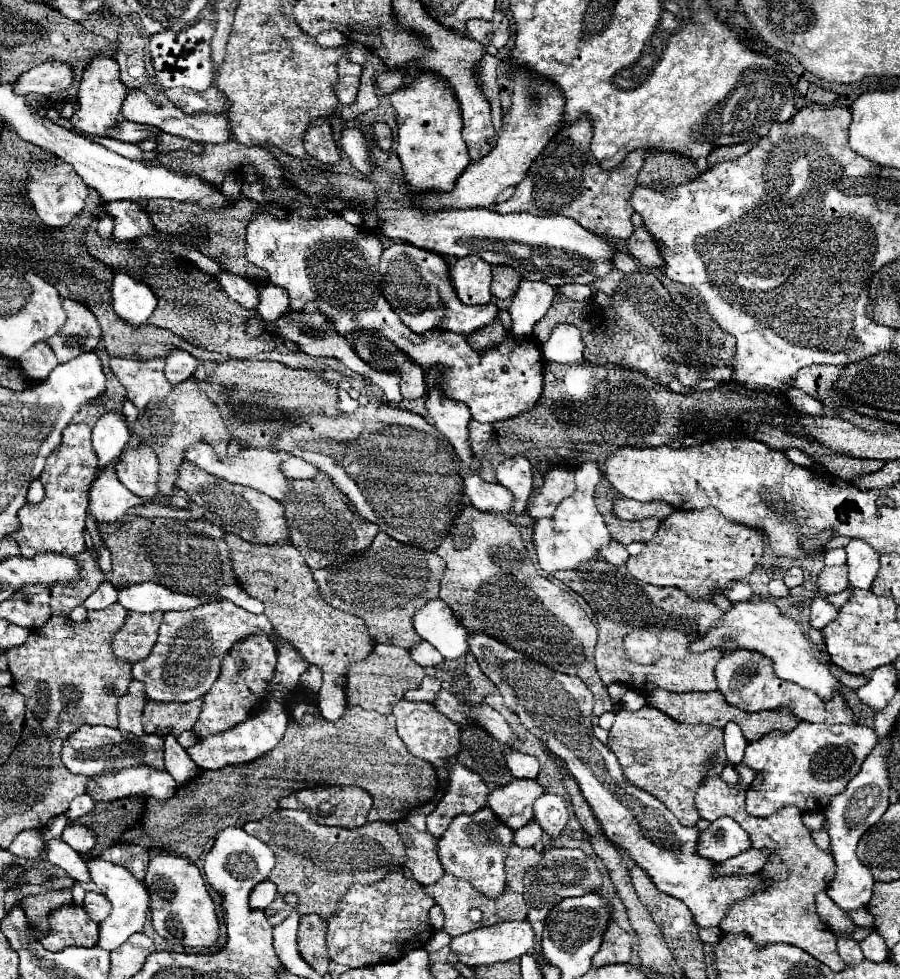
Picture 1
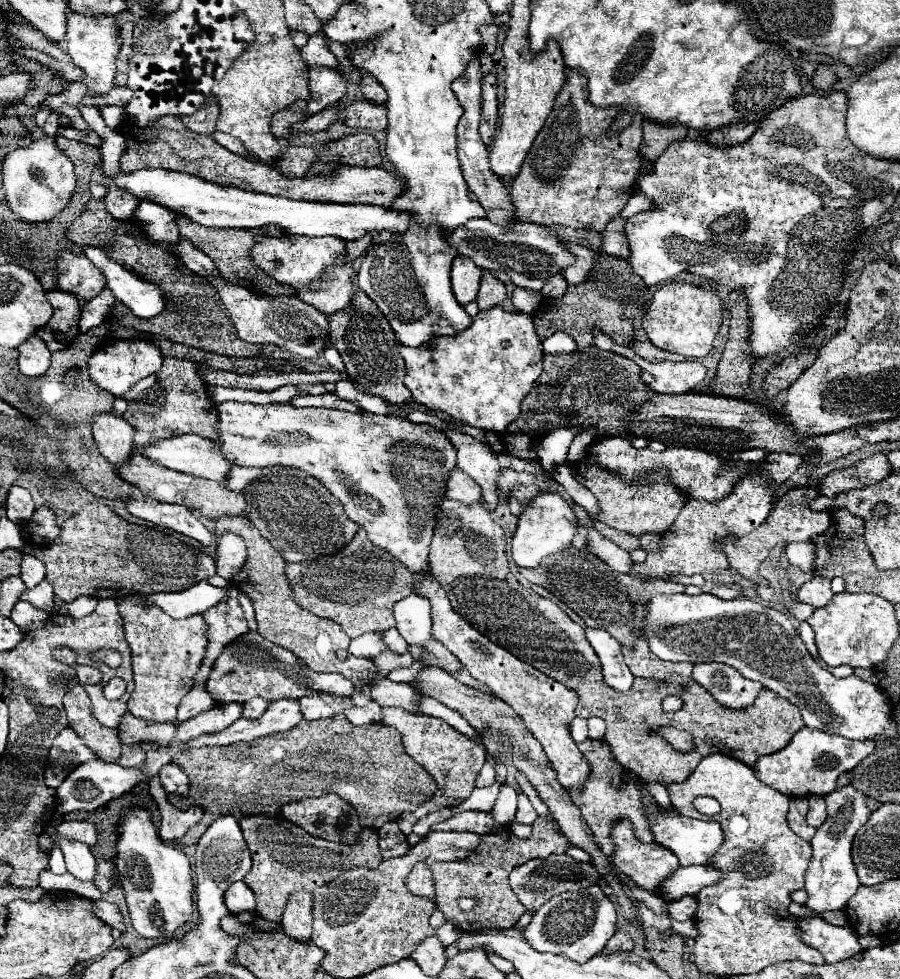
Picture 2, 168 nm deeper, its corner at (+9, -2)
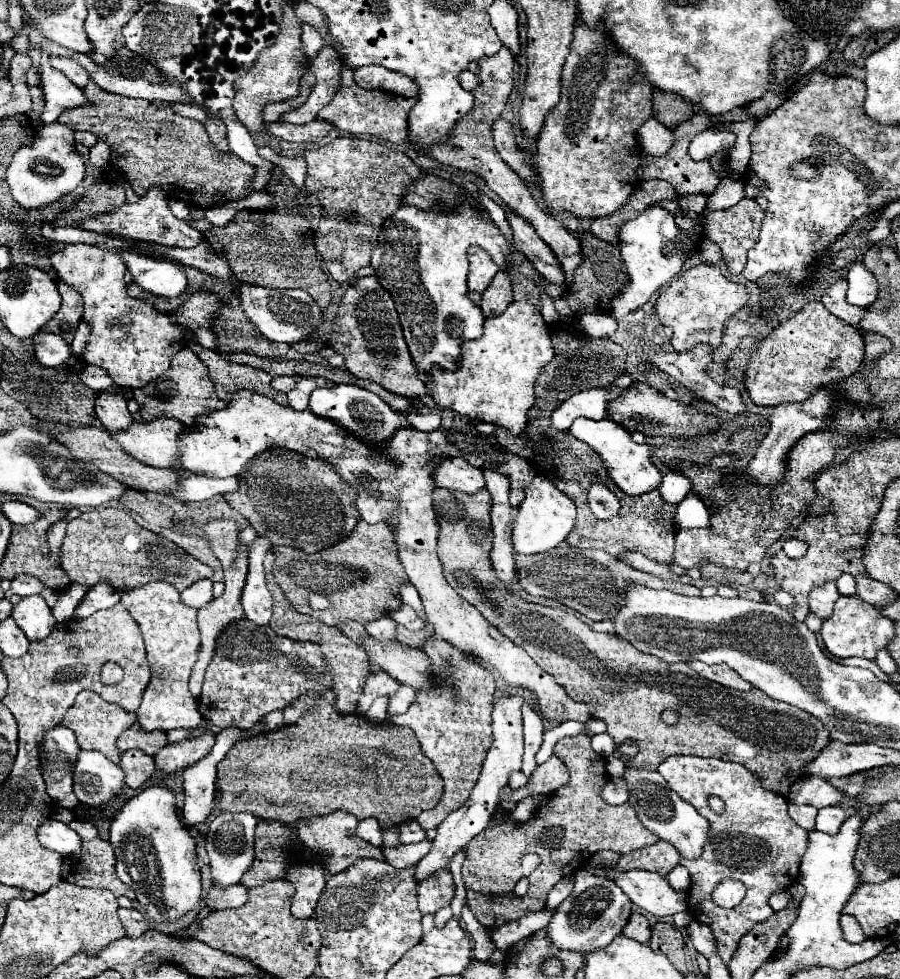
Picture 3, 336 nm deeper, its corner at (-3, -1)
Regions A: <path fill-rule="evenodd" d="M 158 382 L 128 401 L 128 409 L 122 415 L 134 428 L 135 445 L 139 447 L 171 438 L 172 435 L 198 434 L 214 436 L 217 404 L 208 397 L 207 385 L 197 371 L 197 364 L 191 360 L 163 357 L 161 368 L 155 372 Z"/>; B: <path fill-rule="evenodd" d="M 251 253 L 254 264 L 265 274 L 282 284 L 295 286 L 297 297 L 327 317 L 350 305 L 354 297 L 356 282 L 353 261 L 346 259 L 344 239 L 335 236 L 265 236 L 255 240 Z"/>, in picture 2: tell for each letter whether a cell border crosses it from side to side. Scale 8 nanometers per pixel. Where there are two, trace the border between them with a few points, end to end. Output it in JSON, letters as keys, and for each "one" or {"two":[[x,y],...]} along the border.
{"A":"one","B":"one"}

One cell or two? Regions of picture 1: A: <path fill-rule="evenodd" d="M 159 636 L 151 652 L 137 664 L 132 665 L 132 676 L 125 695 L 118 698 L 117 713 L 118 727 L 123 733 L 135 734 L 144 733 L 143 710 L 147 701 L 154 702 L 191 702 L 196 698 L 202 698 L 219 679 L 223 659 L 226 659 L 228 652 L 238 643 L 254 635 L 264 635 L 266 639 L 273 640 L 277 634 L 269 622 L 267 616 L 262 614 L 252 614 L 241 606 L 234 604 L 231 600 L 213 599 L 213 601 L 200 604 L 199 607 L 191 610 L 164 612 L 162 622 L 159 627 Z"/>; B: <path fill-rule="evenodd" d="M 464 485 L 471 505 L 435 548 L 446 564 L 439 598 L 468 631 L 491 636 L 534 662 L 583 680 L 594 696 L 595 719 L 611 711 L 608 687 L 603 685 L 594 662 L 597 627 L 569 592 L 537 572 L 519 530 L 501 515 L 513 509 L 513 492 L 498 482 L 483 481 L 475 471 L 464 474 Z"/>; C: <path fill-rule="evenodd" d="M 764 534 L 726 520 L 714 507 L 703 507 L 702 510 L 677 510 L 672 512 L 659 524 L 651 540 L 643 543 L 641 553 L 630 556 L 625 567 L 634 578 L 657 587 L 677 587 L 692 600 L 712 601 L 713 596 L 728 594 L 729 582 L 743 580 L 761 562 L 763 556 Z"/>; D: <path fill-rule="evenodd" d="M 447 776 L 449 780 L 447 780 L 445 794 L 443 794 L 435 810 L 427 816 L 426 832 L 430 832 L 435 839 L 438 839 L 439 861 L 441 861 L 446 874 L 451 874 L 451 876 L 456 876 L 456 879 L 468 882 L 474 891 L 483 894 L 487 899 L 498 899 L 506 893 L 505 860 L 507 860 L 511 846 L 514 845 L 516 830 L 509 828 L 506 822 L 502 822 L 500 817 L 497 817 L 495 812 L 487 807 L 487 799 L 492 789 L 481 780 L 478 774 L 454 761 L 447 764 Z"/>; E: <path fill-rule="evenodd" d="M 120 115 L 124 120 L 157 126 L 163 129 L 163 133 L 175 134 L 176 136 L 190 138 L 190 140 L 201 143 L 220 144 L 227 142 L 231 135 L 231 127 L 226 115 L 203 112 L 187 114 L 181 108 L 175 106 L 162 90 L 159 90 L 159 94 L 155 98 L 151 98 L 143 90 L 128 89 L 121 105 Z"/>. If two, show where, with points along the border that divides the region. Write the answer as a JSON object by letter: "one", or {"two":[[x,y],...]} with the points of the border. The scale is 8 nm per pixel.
{"A":{"two":[[134,679],[138,679],[143,684],[144,693],[148,700]]},"B":{"two":[[471,505],[482,511],[500,514]]},"C":"one","D":{"two":[[486,805],[473,813],[457,815],[437,838]]},"E":"one"}

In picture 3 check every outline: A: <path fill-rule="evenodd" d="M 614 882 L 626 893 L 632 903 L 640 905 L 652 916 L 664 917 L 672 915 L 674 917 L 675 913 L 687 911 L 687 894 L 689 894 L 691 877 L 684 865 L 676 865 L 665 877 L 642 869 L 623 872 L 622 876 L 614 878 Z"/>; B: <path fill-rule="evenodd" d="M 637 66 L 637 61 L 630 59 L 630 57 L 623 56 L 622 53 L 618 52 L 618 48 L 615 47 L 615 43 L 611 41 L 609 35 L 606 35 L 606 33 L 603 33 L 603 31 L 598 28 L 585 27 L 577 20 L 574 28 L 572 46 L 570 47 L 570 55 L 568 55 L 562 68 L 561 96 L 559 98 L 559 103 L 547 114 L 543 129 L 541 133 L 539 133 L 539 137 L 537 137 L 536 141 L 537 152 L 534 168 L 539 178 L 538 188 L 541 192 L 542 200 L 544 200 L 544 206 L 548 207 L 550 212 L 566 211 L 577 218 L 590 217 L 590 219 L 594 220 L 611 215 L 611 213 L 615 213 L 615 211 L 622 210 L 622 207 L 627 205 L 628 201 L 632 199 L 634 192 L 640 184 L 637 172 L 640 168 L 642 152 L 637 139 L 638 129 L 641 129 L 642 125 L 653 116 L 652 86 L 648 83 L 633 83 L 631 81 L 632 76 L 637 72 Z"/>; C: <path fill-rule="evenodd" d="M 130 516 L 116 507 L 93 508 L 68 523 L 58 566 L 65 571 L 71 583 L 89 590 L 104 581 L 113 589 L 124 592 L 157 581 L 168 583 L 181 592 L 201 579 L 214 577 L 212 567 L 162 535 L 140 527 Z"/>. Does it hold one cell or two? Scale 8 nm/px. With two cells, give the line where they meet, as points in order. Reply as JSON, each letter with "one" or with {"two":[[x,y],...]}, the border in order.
{"A":{"two":[[667,876],[667,880],[677,890],[688,888]]},"B":"one","C":"one"}

